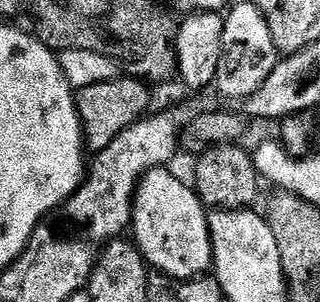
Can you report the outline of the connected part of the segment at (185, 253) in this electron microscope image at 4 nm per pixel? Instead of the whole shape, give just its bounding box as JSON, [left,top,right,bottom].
[130,167,214,281]

